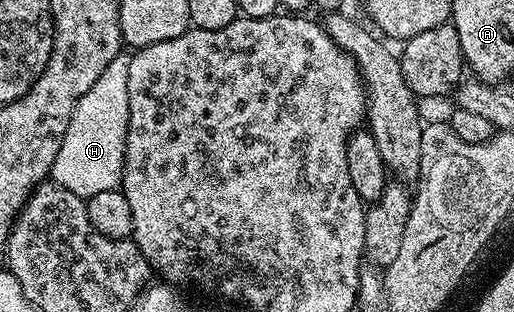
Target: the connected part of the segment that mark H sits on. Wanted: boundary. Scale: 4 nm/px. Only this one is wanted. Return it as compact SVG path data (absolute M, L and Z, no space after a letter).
M123 50L99 74L91 90L77 100L63 134L63 146L55 154L52 183L71 190L71 194L88 198L103 194L103 190L118 190L125 169L125 143L129 129L129 99L127 98L127 70L131 55Z

